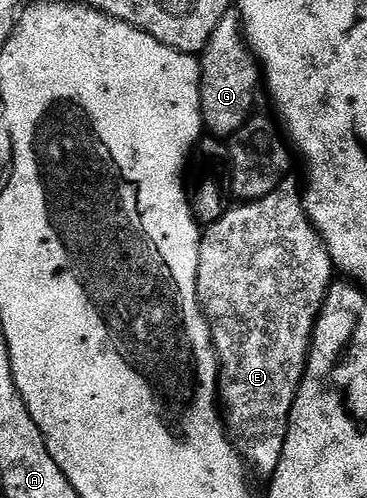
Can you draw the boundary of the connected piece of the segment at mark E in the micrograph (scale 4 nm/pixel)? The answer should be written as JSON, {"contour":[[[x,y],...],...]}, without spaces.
{"contour":[[[289,177],[280,183],[278,189],[268,193],[266,197],[255,199],[249,203],[229,206],[223,217],[218,221],[207,224],[206,230],[200,237],[200,252],[198,253],[198,273],[196,284],[198,285],[198,301],[204,310],[206,321],[210,325],[212,344],[216,350],[216,356],[220,362],[220,394],[218,396],[219,406],[222,408],[224,425],[228,428],[228,436],[236,447],[236,452],[243,457],[245,464],[253,472],[256,471],[264,477],[271,475],[278,469],[278,461],[282,461],[282,445],[286,445],[286,433],[290,421],[290,409],[294,397],[298,393],[298,385],[304,376],[304,370],[308,364],[308,353],[312,349],[312,334],[316,318],[320,316],[320,310],[324,299],[328,296],[328,288],[333,286],[334,268],[332,258],[328,252],[327,245],[322,237],[314,229],[314,225],[308,220],[308,214],[304,211],[304,196],[302,187]]]}

